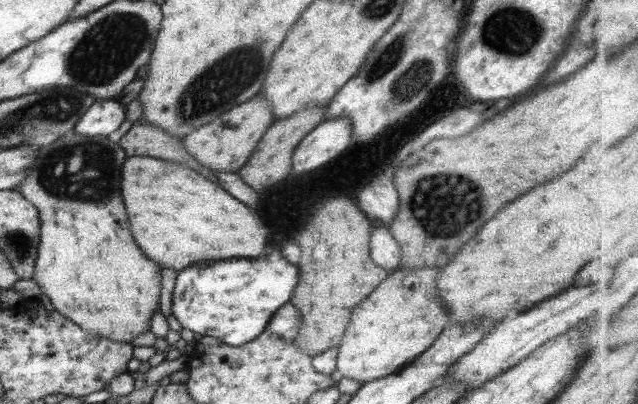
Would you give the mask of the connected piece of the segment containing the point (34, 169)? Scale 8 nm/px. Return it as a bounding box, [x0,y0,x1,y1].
[19,132,162,343]

